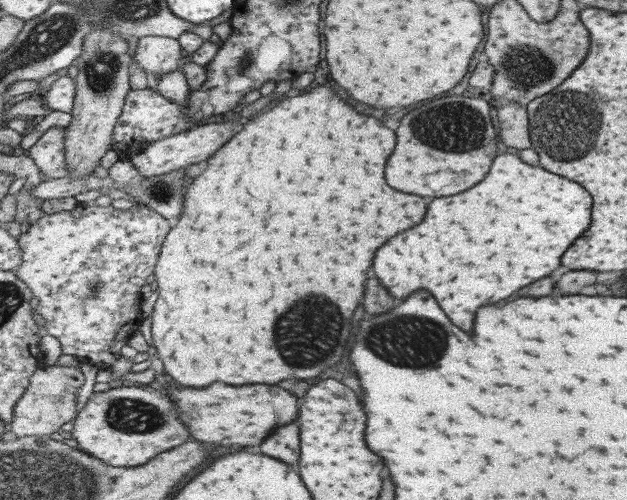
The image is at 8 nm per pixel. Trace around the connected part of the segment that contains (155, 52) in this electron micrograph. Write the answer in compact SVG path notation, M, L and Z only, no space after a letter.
M142 37L136 47L137 62L151 75L154 83L163 75L179 69L183 59L179 40L172 37Z

